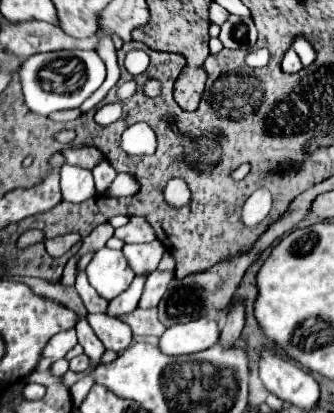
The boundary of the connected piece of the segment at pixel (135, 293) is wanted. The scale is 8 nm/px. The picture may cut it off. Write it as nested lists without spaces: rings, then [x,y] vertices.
[[[135,276],[135,280],[131,282],[131,286],[129,286],[125,292],[121,292],[117,298],[113,298],[113,300],[109,302],[107,314],[111,314],[111,316],[121,316],[121,314],[133,312],[133,310],[137,308],[139,298],[141,298],[143,284],[145,284],[145,276]]]

